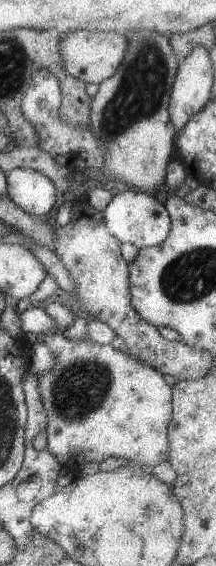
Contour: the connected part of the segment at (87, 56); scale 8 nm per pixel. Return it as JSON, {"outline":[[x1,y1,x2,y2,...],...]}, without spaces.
{"outline":[[75,30,61,40,60,50,64,57,66,72,87,83,103,83,115,75,130,47,129,37,121,33,103,33,102,31]]}

